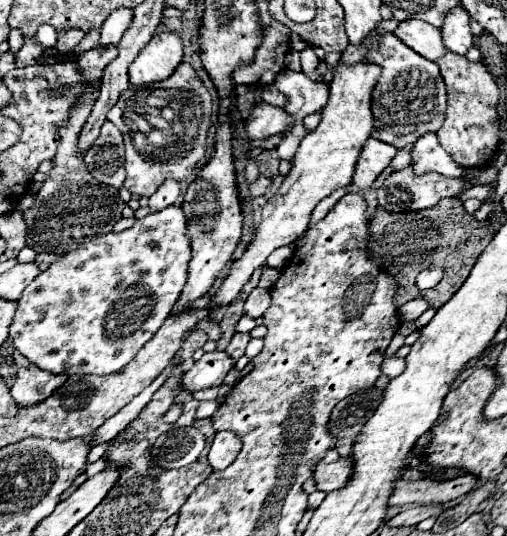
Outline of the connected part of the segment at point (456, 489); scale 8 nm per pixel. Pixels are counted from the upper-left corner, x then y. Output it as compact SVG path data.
M470 473L458 475L450 481L434 481L434 479L420 479L420 481L404 481L396 479L394 491L388 499L388 505L432 505L432 503L446 503L450 499L466 495L478 483L476 477Z

